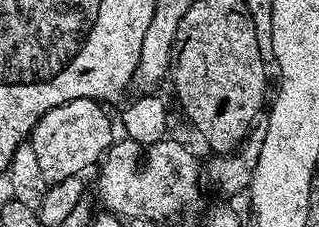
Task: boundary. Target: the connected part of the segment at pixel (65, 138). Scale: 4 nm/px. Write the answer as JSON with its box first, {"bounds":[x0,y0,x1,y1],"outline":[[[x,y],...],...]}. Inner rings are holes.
{"bounds":[28,97,116,183],"outline":[[[90,97],[72,99],[68,103],[60,103],[60,107],[52,107],[36,123],[28,143],[32,151],[36,151],[40,168],[44,170],[44,179],[48,183],[85,174],[85,169],[89,165],[97,166],[106,150],[114,144],[116,134],[110,126],[109,115],[102,107],[102,101],[94,101]]]}

